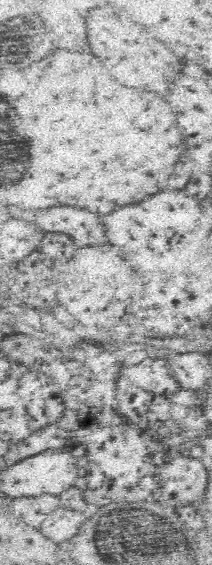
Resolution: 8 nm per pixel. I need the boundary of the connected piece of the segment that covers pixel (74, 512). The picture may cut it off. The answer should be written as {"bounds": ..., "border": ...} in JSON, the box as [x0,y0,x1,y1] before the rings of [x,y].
{"bounds":[39,505,90,545],"border":[[[72,505],[59,506],[46,516],[39,528],[50,540],[68,545],[72,539],[78,537],[81,529],[87,524],[89,512],[90,510]]]}

